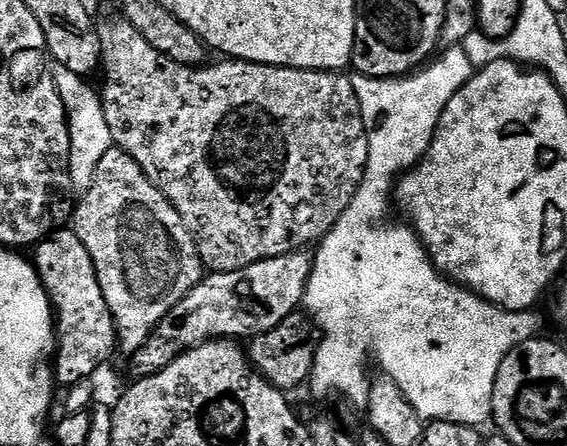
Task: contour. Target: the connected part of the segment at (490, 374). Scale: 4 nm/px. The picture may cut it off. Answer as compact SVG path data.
M447 47L430 64L410 75L394 79L351 77L369 139L369 159L357 195L353 195L349 207L327 236L318 242L319 251L314 252L307 289L303 292L302 308L321 334L309 378L310 388L319 393L336 389L353 404L366 406L367 396L371 393L366 373L367 357L372 357L383 368L382 372L401 387L405 399L409 399L420 417L428 422L452 421L483 427L486 421L488 424L492 420L493 387L505 355L540 332L534 312L510 313L470 289L464 289L450 277L444 277L431 262L427 248L414 228L407 223L398 225L387 218L399 178L414 169L425 156L449 99L469 83L475 70L463 48Z

